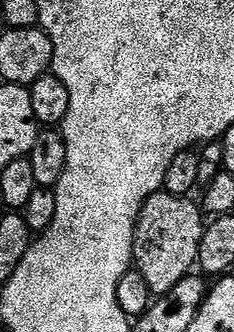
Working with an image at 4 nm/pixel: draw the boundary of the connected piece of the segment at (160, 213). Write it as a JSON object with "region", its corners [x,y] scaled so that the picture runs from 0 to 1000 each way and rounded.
{"region":[[[654,578],[641,593],[620,596],[615,623],[581,648],[581,696],[556,777],[573,807],[624,840],[624,855],[641,855],[654,892],[718,886],[726,867],[761,855],[761,843],[808,834],[842,810],[880,648],[821,605],[816,593]]]}

